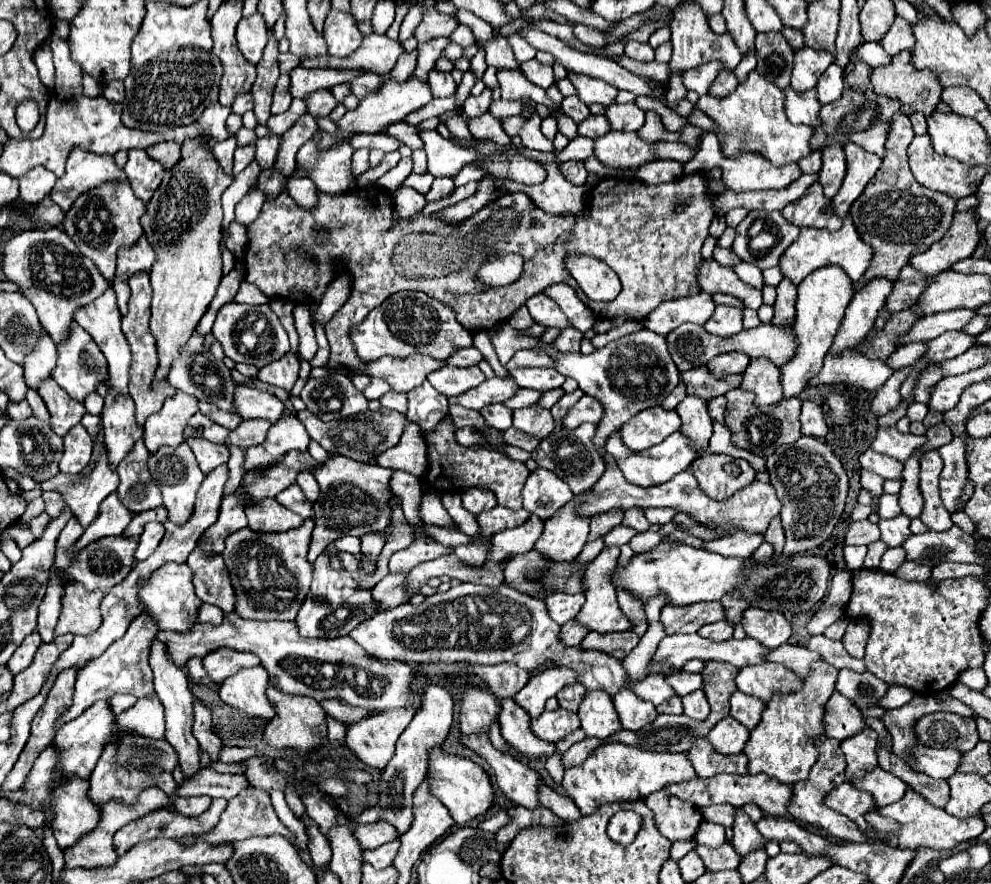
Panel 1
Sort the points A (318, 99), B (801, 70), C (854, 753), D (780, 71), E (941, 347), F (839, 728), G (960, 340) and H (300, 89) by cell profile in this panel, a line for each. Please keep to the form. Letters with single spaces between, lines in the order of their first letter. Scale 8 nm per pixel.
A
B
C
D
E G
F
H

